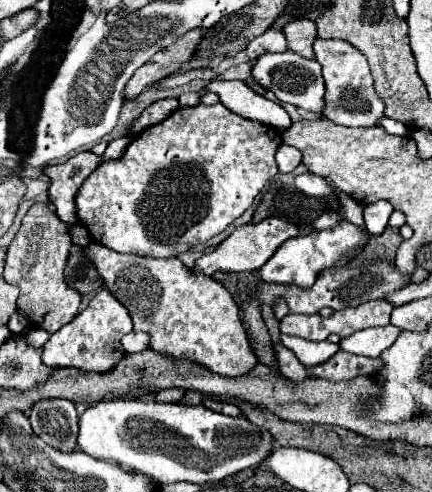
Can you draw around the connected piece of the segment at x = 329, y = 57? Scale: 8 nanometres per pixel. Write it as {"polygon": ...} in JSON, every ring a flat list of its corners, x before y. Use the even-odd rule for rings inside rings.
{"polygon":[[319,37,313,43,313,51,315,51,315,59,323,67,323,77,325,77,325,87,327,87,327,93,325,93,327,107,325,107,323,117,345,127,379,125,385,111,385,103,373,89,373,77,371,77,365,55,343,39,319,39]]}

